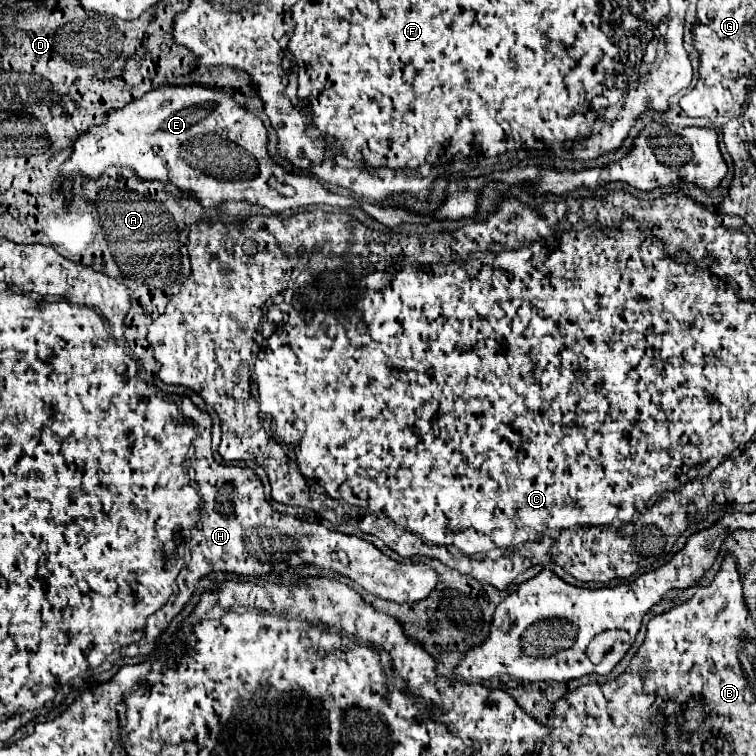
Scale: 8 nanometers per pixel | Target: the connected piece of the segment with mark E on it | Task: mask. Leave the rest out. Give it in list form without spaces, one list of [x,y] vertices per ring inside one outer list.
[[[157,85],[125,109],[111,111],[103,125],[81,135],[61,173],[69,177],[71,171],[79,171],[99,177],[109,165],[129,165],[145,181],[173,183],[193,193],[205,209],[229,201],[257,203],[273,213],[303,207],[303,203],[329,203],[337,209],[359,205],[351,197],[327,191],[315,177],[289,173],[271,159],[267,141],[263,121],[237,105],[229,93],[205,85]]]

